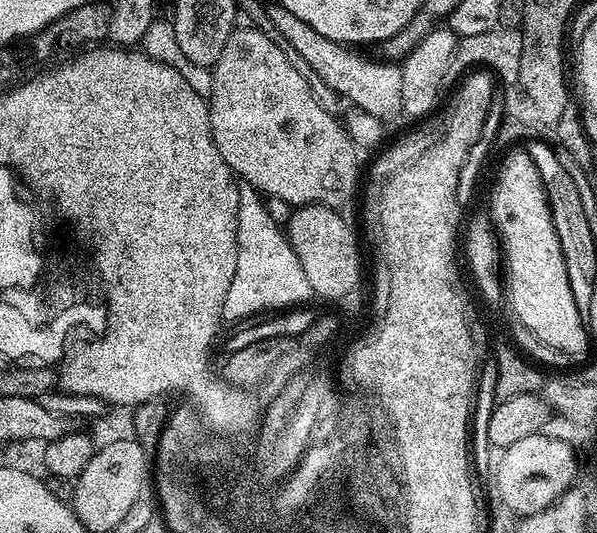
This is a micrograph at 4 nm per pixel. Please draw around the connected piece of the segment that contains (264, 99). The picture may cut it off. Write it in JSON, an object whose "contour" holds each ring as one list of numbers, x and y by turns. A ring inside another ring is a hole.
{"contour":[[258,26,246,27,250,28,235,27,212,69,214,81,208,97,210,129,216,150,220,150,220,158,224,158,243,185,256,189,271,201,283,200,289,206,326,204,329,208,341,209,342,204,353,198,354,187,360,184,360,161,352,138,346,133,345,123,339,117,337,120,314,97,306,81,307,73,291,59,287,49,269,31,261,32]]}

